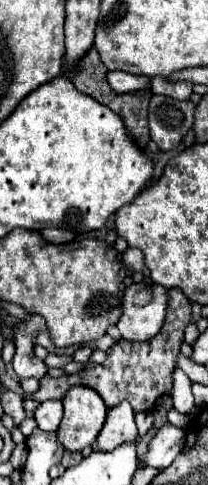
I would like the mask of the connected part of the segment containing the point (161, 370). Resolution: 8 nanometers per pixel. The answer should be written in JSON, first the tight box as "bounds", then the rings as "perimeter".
{"bounds":[30,289,192,413],"perimeter":[[[170,289],[164,329],[158,335],[154,335],[148,341],[140,341],[140,343],[120,339],[106,351],[108,357],[102,365],[94,365],[82,373],[64,375],[58,379],[44,377],[44,379],[40,379],[40,389],[36,393],[32,393],[30,397],[40,403],[48,401],[48,399],[62,399],[70,387],[86,385],[86,387],[98,391],[98,395],[104,399],[104,403],[108,407],[114,407],[122,401],[130,401],[134,413],[150,411],[162,395],[170,395],[170,391],[172,391],[172,371],[176,367],[176,357],[178,357],[180,345],[184,341],[184,329],[190,321],[192,321],[190,301],[184,297],[184,293],[180,289]]]}

